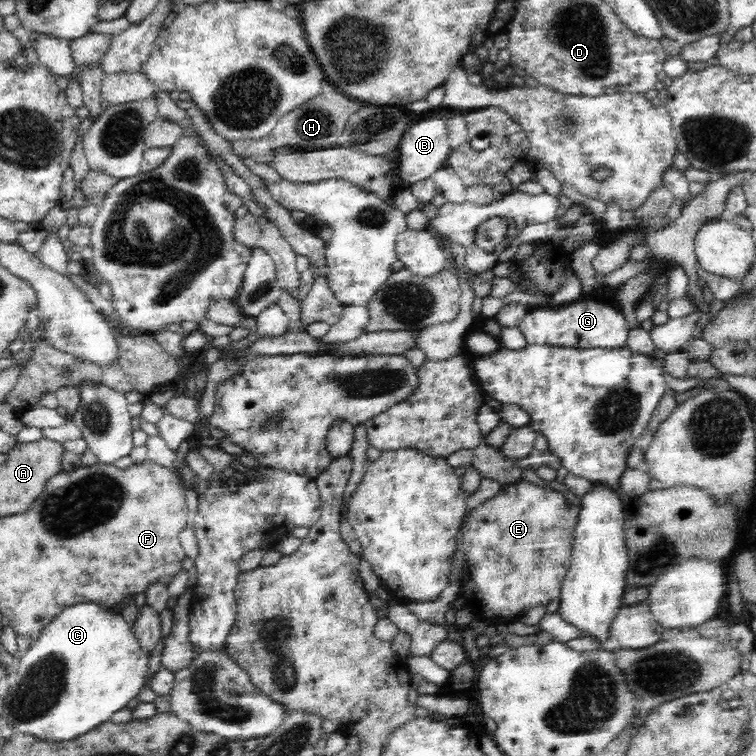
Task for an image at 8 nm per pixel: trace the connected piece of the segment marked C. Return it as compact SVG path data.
M94 602L76 603L75 605L67 606L41 631L41 634L36 639L32 640L28 651L24 652L17 659L14 666L16 672L9 677L9 692L1 705L2 715L4 715L8 724L14 726L17 731L32 735L32 737L36 737L41 741L67 741L74 737L82 736L82 734L94 730L103 722L108 722L114 712L126 708L130 700L138 698L142 688L145 688L150 657L151 652L143 650L138 638L133 634L133 628L129 626L120 613L116 613L113 610L105 610L98 603Z

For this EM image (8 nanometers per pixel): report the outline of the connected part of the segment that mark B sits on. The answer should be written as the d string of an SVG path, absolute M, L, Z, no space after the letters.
M432 110L420 115L422 118L414 122L404 134L400 147L401 157L398 158L398 179L399 187L412 187L418 182L433 179L434 174L443 167L447 167L449 154L452 152L450 138L452 133L448 132L447 119L441 116L441 110Z

